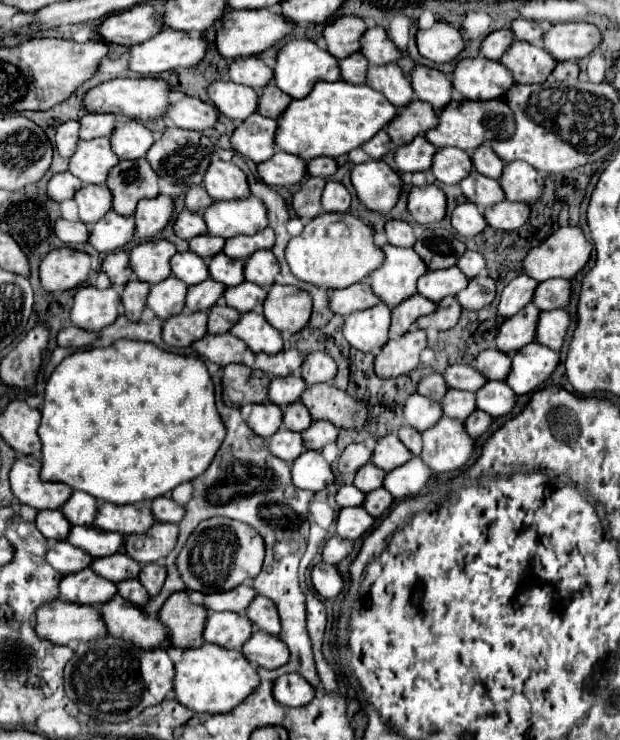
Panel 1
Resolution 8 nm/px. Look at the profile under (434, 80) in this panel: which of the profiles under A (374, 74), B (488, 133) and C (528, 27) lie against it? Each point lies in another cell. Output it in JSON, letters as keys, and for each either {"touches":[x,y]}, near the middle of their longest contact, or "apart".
{"A":{"touches":[411,86]},"B":{"touches":[445,105]},"C":"apart"}

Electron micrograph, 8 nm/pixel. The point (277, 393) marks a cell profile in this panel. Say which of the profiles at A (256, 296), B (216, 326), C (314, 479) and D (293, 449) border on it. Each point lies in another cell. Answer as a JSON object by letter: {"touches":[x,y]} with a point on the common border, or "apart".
{"A":"apart","B":"apart","C":"apart","D":"apart"}

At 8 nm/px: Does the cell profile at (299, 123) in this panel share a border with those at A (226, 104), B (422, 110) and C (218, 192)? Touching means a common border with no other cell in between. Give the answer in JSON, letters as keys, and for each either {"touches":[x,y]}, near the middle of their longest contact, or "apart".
{"A":"apart","B":{"touches":[393,118]},"C":"apart"}

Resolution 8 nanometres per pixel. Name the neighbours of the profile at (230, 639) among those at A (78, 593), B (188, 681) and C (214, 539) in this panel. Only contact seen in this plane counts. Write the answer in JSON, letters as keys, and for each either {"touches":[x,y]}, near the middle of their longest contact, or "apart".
{"A":"apart","B":{"touches":[221,645]},"C":"apart"}

